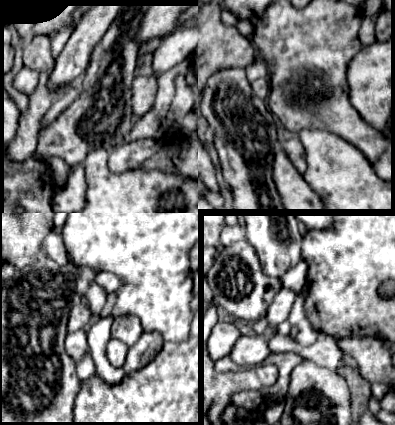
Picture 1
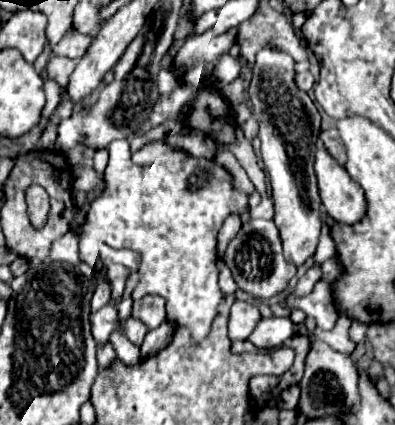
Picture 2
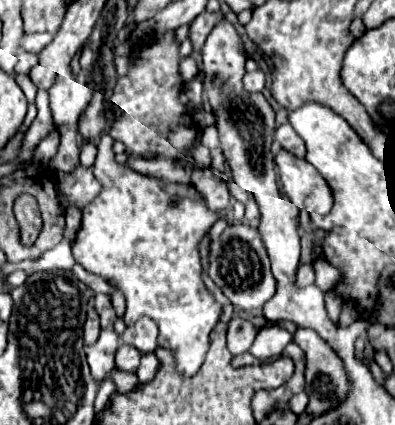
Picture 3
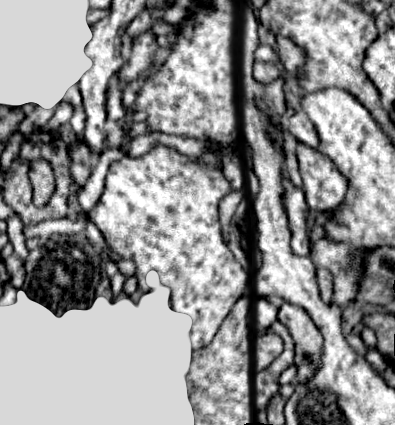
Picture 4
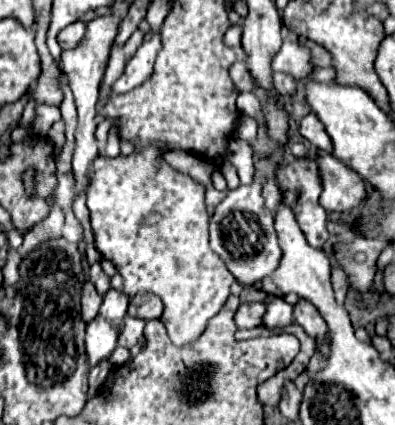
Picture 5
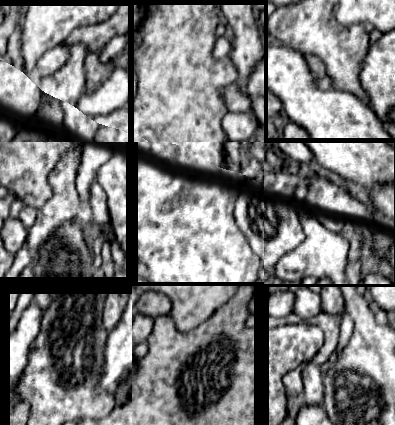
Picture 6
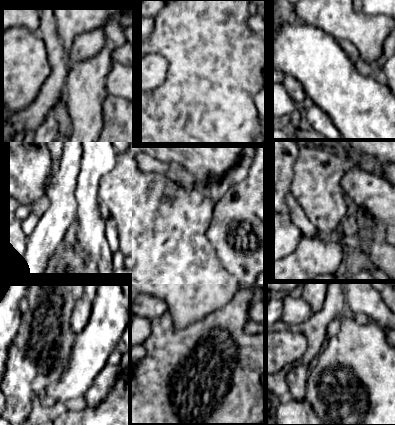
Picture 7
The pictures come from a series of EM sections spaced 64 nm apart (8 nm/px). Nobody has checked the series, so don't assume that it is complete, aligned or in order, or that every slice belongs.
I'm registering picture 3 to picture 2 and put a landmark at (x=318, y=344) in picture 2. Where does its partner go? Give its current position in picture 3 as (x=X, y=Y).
(x=313, y=349)

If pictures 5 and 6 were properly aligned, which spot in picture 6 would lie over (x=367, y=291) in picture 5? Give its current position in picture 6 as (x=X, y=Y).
(x=384, y=278)

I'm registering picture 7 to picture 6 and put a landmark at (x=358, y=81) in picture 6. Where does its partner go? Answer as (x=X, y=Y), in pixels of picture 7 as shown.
(x=385, y=68)

